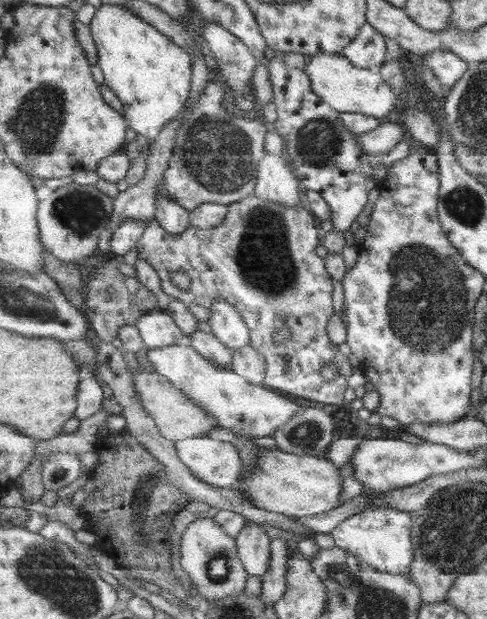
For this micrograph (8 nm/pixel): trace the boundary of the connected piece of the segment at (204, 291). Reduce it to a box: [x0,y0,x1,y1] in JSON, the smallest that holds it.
[137,195,355,410]

